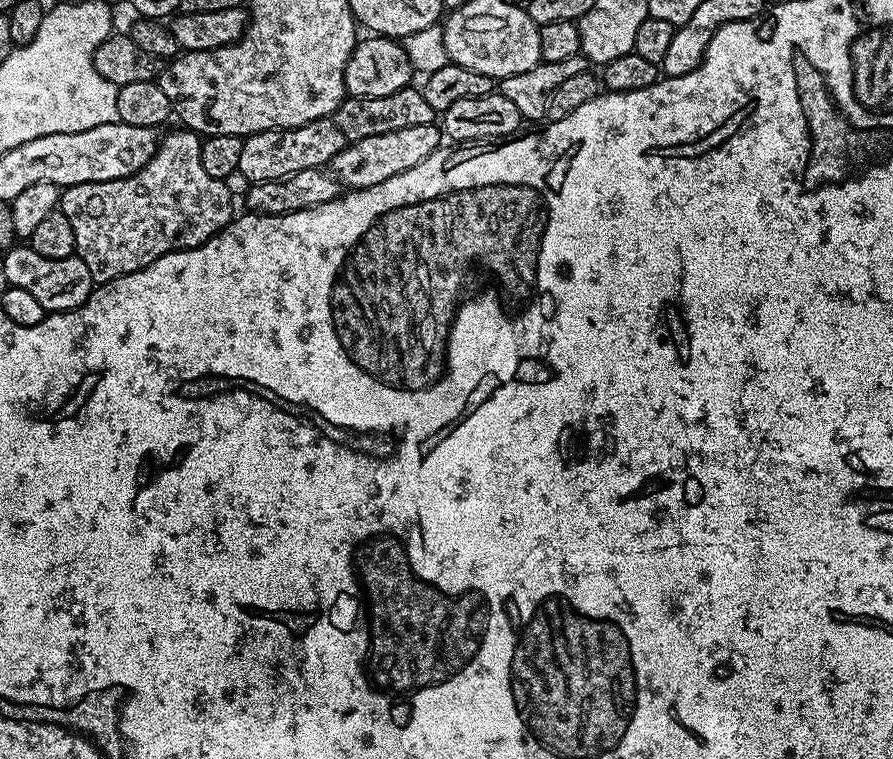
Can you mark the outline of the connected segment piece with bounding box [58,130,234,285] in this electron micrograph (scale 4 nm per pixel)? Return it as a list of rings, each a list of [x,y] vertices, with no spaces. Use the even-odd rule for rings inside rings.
[[[187,130],[172,132],[159,141],[156,153],[132,176],[110,182],[86,182],[63,189],[60,194],[59,211],[70,218],[74,226],[75,255],[86,262],[93,281],[102,285],[108,280],[149,268],[167,252],[183,252],[185,248],[197,248],[221,232],[234,218],[234,198],[223,180],[210,178],[202,166],[201,137]]]

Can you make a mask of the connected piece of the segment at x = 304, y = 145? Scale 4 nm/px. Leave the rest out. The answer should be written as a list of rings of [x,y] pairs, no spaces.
[[[331,118],[306,122],[297,128],[275,128],[244,137],[242,155],[238,161],[240,172],[246,174],[249,184],[270,182],[274,178],[286,178],[286,174],[298,174],[298,170],[310,170],[331,165],[334,154],[350,142]]]

